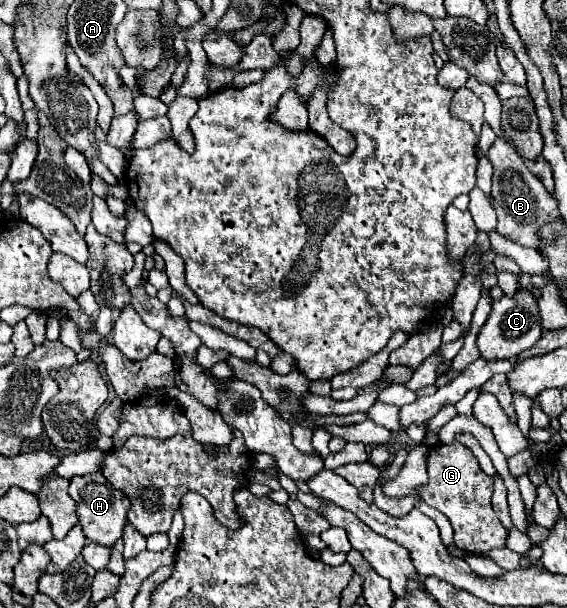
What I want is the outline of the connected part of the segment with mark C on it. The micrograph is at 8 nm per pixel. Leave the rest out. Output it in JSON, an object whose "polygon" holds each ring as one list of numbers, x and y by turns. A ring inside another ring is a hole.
{"polygon":[[517,290,515,298,503,296,501,300,493,302,493,310,483,324,477,336,477,348,483,360,513,360,521,352,533,348,541,338,541,324,539,324,539,310,535,296,529,290]]}

